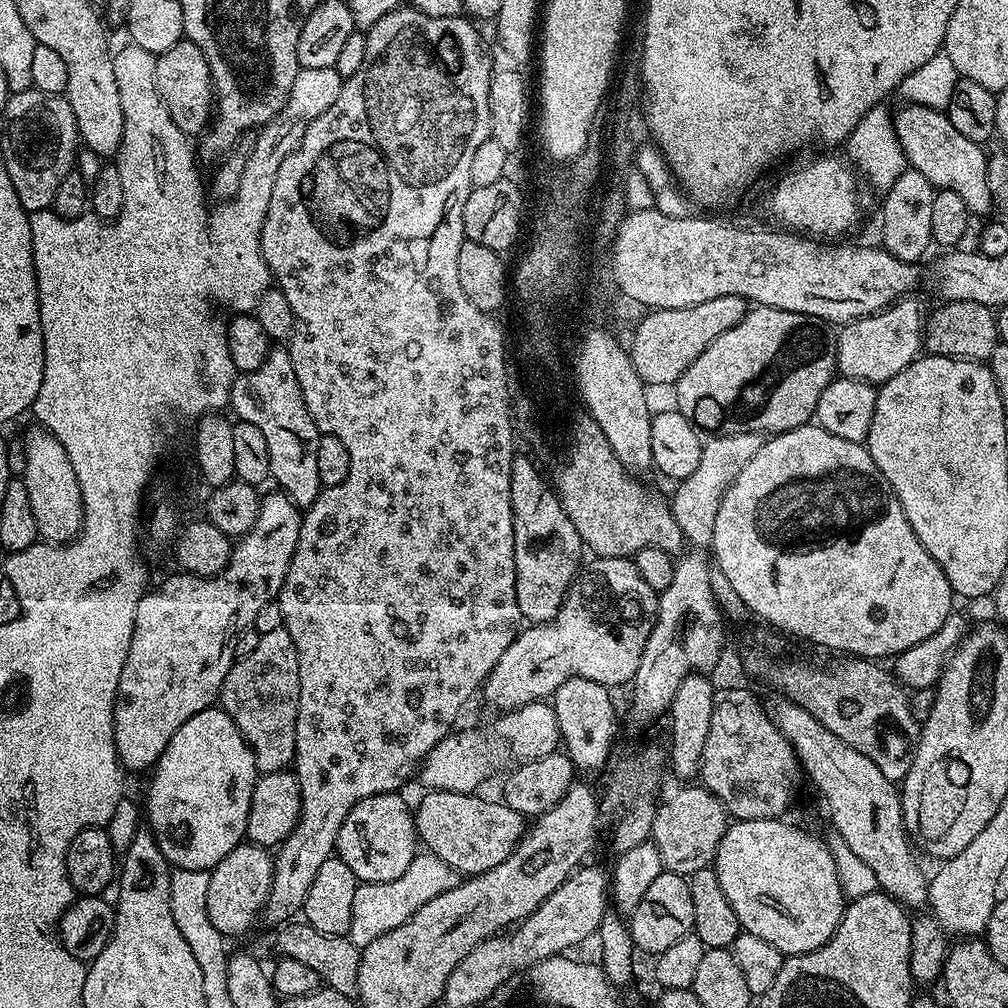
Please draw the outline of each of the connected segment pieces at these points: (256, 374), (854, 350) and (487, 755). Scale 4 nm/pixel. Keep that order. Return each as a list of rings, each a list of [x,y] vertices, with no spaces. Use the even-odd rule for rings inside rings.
[[[269,347],[266,362],[262,362],[258,370],[237,375],[230,408],[237,412],[235,415],[239,419],[258,426],[259,432],[265,436],[266,446],[270,449],[268,475],[273,481],[276,479],[275,487],[288,495],[297,508],[311,508],[322,491],[317,465],[318,442],[322,433],[316,428],[314,418],[310,418],[310,410],[306,410],[287,347]]]
[[[916,298],[897,300],[890,307],[843,325],[836,338],[836,370],[841,376],[879,386],[906,370],[921,355],[926,311]]]
[[[549,701],[528,703],[524,707],[503,713],[496,719],[498,720],[488,728],[453,731],[438,741],[419,765],[418,777],[420,776],[422,788],[471,795],[499,768],[500,762],[510,756],[516,764],[536,761],[556,752],[561,745],[557,714]]]

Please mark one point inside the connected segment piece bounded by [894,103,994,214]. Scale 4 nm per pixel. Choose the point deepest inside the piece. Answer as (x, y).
(931, 146)

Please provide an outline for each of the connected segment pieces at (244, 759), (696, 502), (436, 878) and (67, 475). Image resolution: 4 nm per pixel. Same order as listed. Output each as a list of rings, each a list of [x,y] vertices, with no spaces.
[[[207,708],[182,722],[182,726],[178,726],[178,734],[170,738],[166,750],[156,761],[152,774],[146,824],[173,869],[211,870],[245,839],[250,798],[254,794],[258,773],[250,746],[242,738],[234,718],[230,718],[223,708]]]
[[[763,432],[750,434],[726,434],[725,436],[713,435],[703,441],[704,449],[702,458],[698,458],[698,467],[694,474],[689,474],[685,480],[675,485],[676,493],[670,496],[670,507],[678,526],[684,534],[685,541],[697,544],[698,547],[707,549],[714,538],[714,521],[718,518],[718,506],[722,506],[722,498],[726,490],[742,474],[743,468],[762,450],[766,439]]]
[[[424,850],[414,857],[399,878],[394,878],[394,882],[357,883],[348,939],[362,950],[370,942],[374,942],[374,938],[382,938],[382,934],[406,923],[415,912],[422,910],[422,906],[426,906],[426,902],[430,902],[430,898],[438,898],[438,894],[446,894],[446,890],[458,886],[461,879],[461,873],[442,862],[442,858]]]
[[[33,426],[22,436],[26,450],[26,470],[22,477],[30,507],[34,510],[34,522],[38,526],[38,537],[50,544],[66,544],[75,540],[84,527],[84,499],[78,486],[78,474],[70,466],[70,457],[62,442],[48,429]]]

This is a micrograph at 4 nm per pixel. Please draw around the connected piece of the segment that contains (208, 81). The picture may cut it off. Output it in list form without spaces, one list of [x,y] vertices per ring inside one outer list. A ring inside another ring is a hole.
[[[187,38],[179,40],[170,50],[156,57],[156,81],[160,100],[170,110],[170,118],[174,118],[174,126],[182,130],[190,138],[196,138],[207,129],[214,115],[214,89],[210,66]]]

